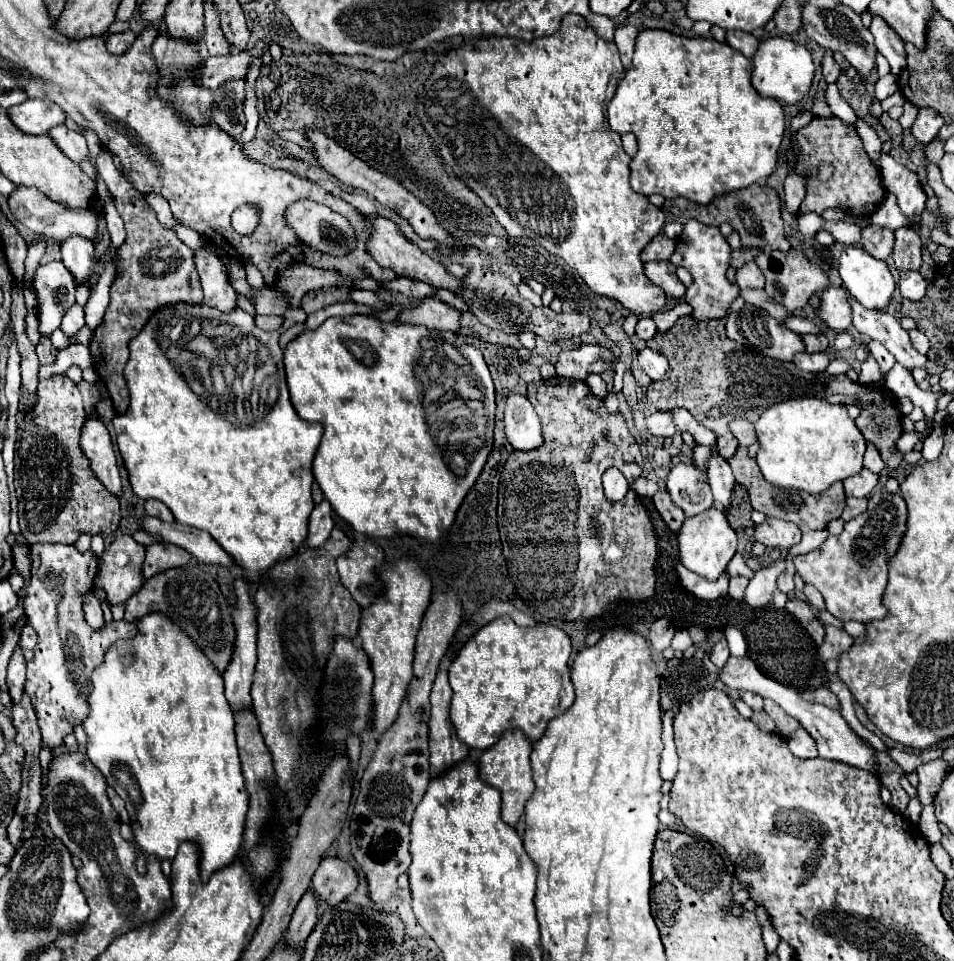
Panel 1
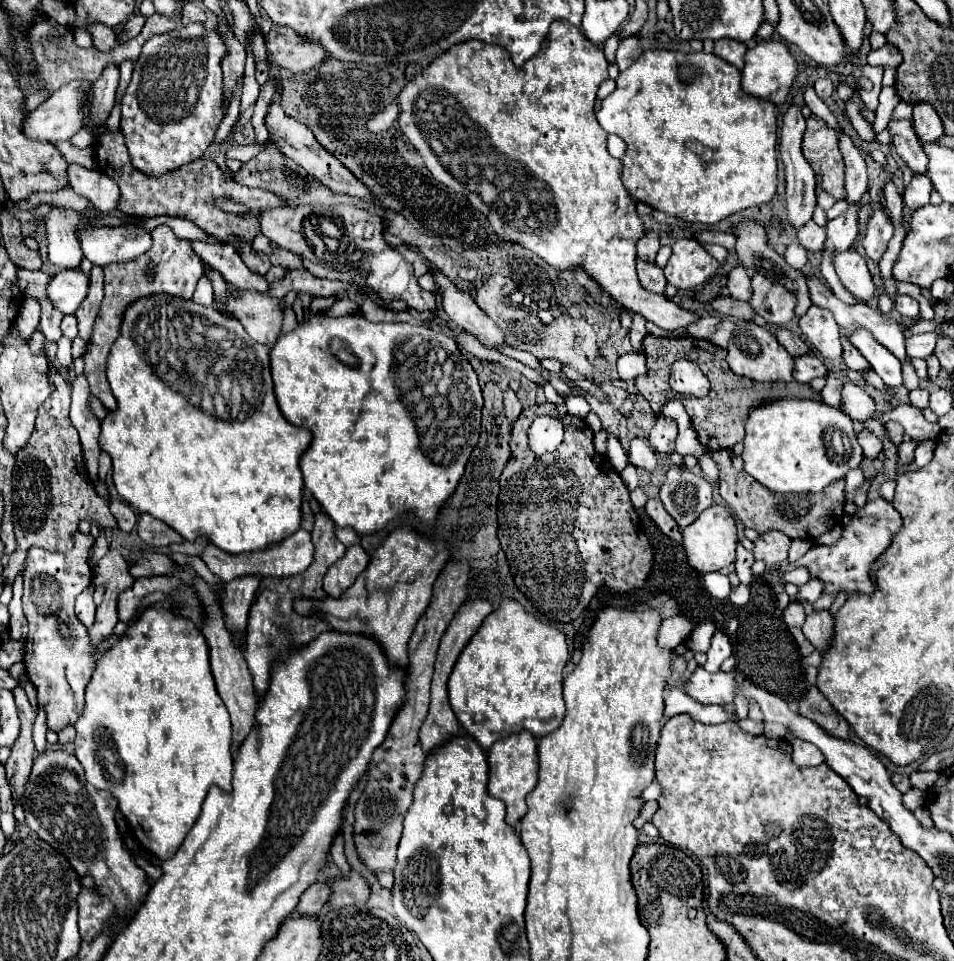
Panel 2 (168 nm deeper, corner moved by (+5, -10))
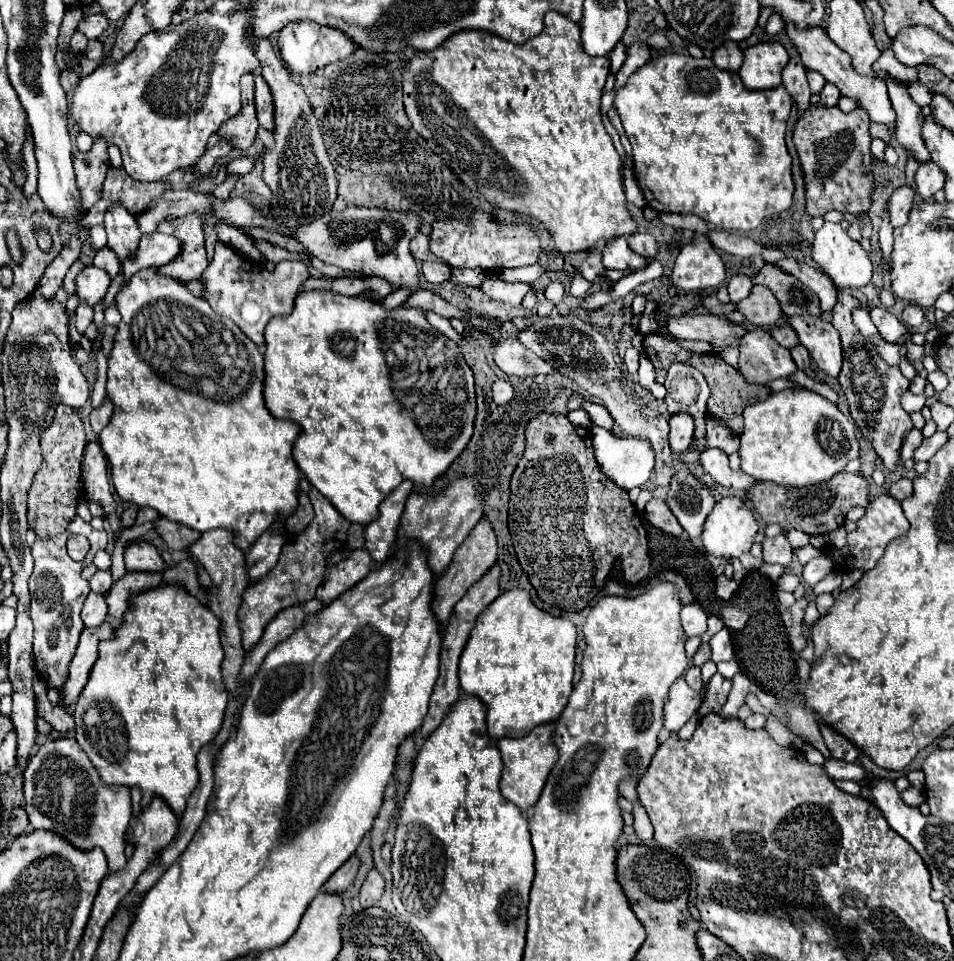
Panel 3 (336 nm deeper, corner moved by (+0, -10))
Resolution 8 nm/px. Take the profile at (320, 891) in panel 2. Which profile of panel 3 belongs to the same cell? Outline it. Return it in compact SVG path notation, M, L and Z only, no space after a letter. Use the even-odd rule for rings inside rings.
M352 855L352 857L326 881L326 885L324 885L322 889L334 891L334 893L342 893L342 891L354 881L354 877L356 877L356 873L358 873L358 867L360 867L360 857L358 857L358 855Z

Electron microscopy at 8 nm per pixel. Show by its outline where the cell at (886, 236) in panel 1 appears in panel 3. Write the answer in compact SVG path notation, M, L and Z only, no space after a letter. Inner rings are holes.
M908 185L898 187L890 197L890 221L892 227L902 227L908 221L908 213L914 205L914 189Z

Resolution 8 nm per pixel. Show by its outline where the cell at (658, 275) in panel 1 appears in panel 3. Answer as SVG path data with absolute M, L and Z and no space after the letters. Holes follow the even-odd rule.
M618 237L606 243L604 251L602 251L602 261L606 269L632 269L632 271L640 271L646 265L646 259L642 255L636 255L628 245L626 245L626 237Z

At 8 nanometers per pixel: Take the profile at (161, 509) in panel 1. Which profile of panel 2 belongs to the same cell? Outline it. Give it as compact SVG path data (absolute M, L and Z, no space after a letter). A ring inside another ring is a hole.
M143 513L141 519L139 519L139 525L137 525L137 533L139 537L153 545L153 547L167 547L169 543L181 543L183 537L179 533L175 533L167 523Z

